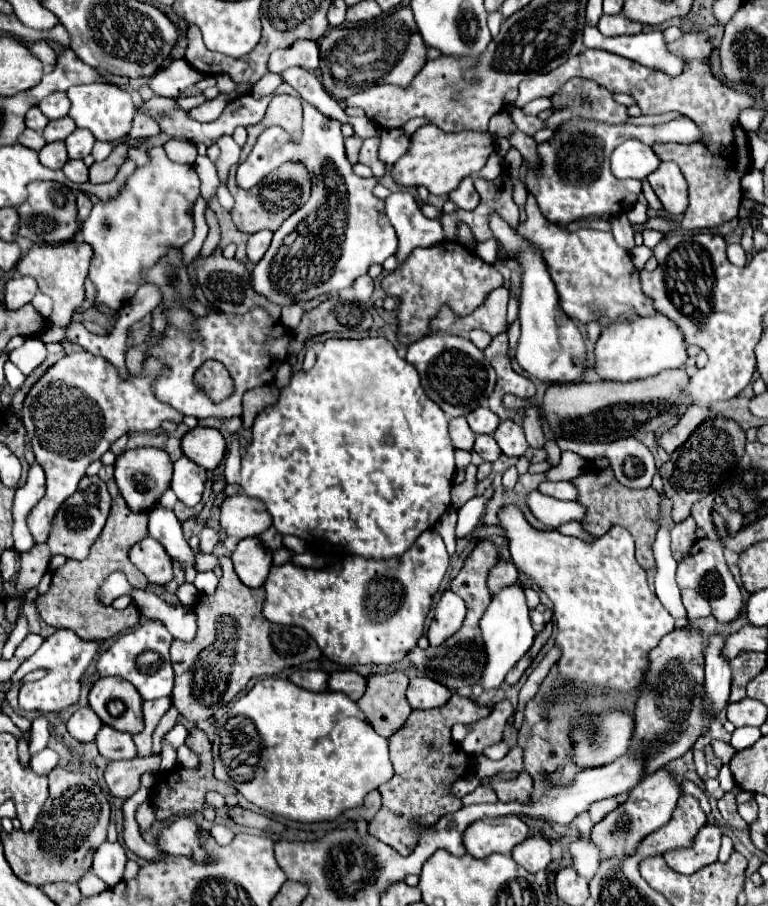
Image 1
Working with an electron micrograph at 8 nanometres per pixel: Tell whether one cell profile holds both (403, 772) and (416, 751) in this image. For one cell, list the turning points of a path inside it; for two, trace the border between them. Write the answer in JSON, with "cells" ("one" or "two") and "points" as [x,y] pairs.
{"cells":"one","points":[[407,761]]}

